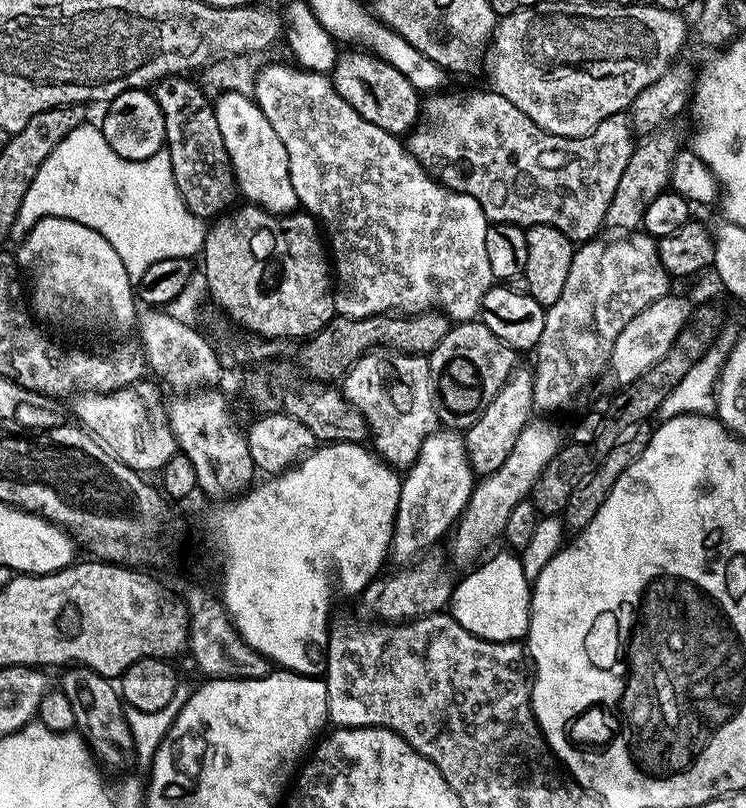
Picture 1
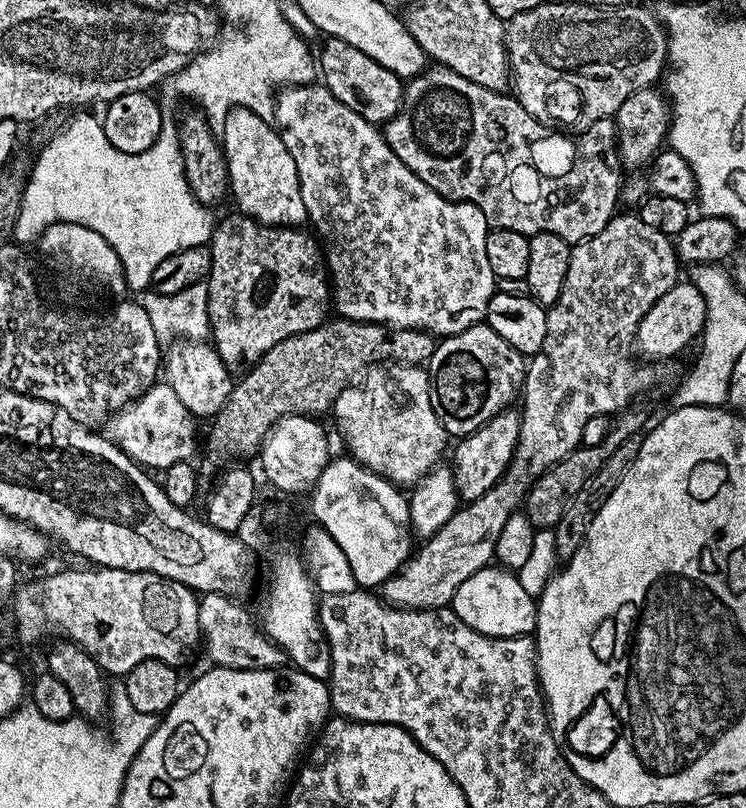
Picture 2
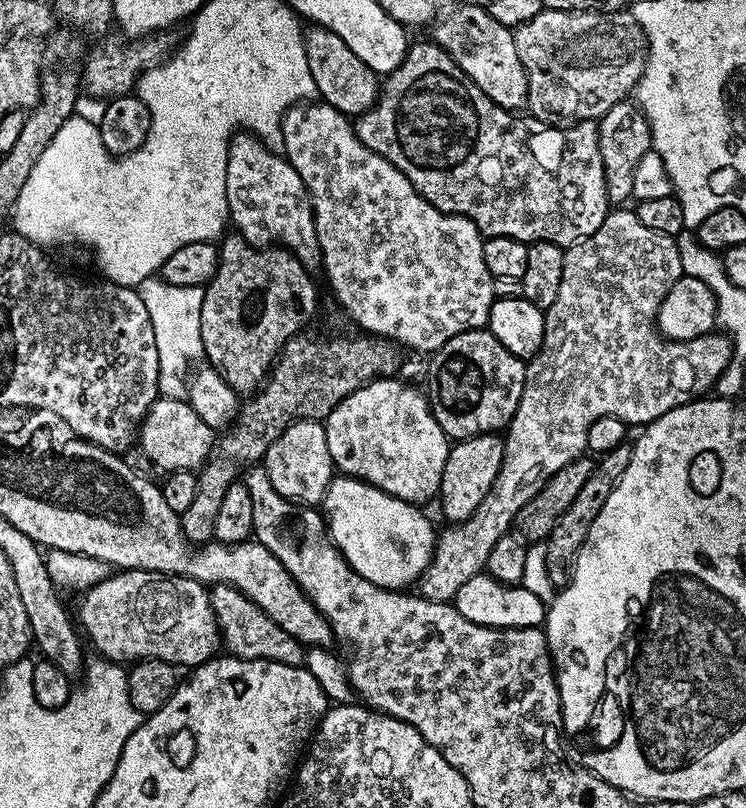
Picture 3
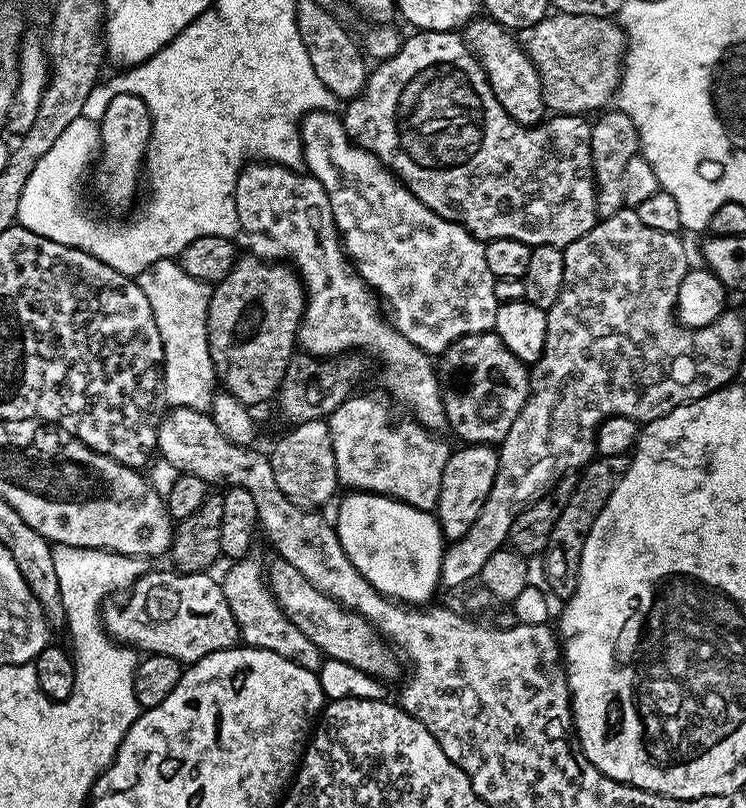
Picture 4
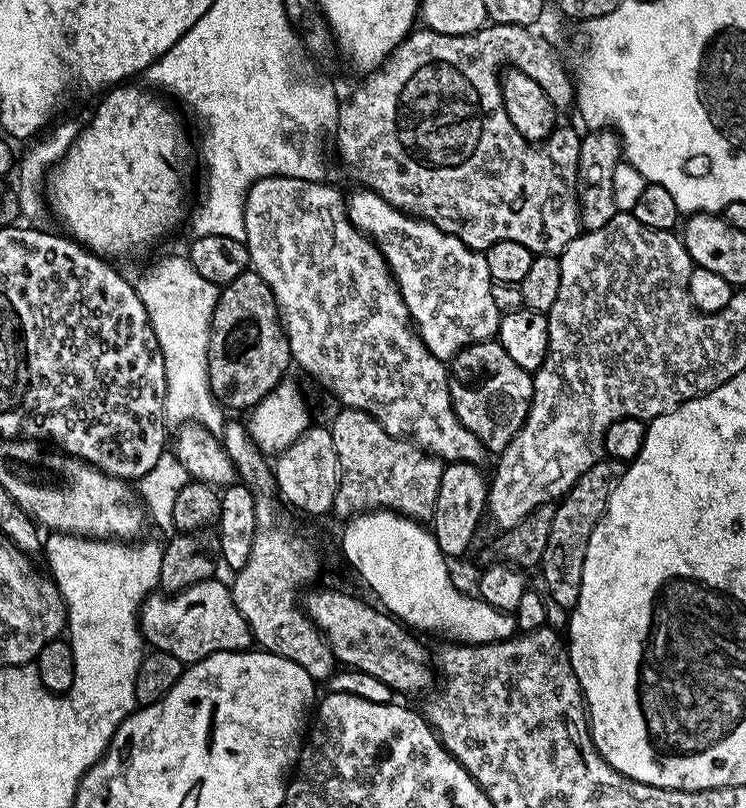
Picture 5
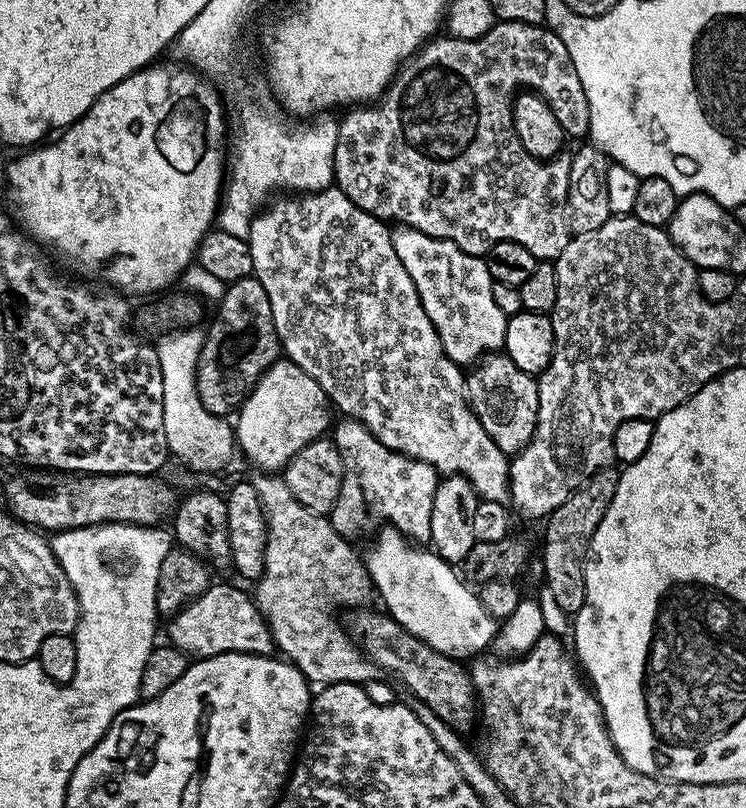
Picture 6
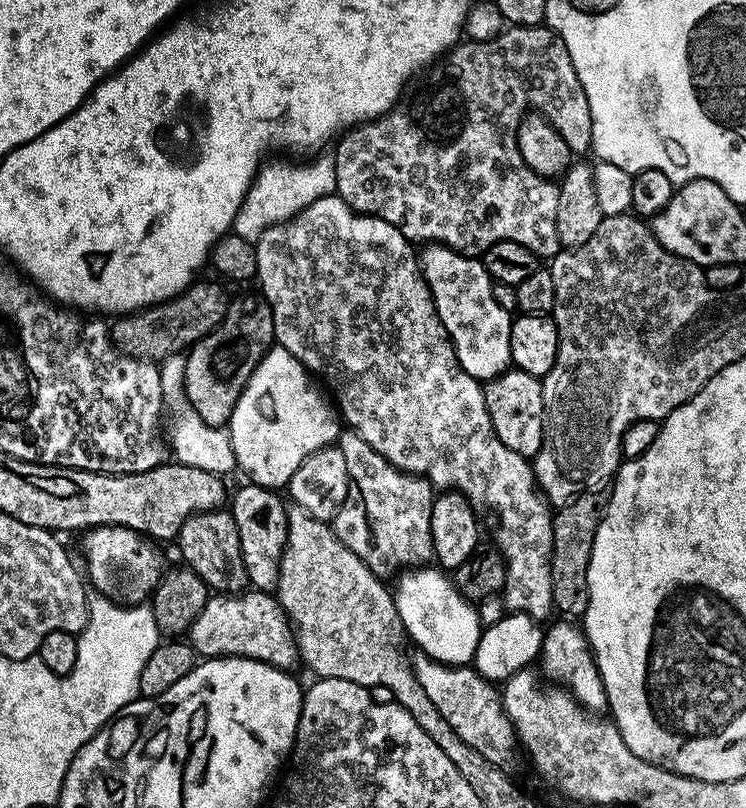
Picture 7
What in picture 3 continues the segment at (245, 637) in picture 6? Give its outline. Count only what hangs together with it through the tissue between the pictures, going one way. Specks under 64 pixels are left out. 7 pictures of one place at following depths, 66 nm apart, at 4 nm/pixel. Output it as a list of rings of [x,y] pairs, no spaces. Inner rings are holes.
[[[142,568],[120,570],[83,593],[80,600],[78,624],[83,635],[92,639],[101,657],[113,662],[165,660],[181,669],[195,670],[221,651],[220,623],[212,609],[209,589],[188,576],[174,576],[163,572],[145,572]]]

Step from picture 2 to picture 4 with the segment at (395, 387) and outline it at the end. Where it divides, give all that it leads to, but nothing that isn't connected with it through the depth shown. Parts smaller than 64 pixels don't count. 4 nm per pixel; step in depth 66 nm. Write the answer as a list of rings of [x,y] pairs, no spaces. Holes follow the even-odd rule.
[[[358,395],[349,396],[327,417],[337,481],[348,490],[389,496],[423,512],[432,512],[438,502],[438,490],[442,490],[442,470],[446,470],[450,455],[447,442],[415,419],[395,424],[382,401]]]

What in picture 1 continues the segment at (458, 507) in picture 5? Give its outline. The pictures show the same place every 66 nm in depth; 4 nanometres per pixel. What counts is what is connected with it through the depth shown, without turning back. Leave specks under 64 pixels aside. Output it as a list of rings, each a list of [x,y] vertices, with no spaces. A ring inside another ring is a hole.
[[[523,366],[513,368],[502,386],[502,390],[498,390],[494,402],[490,402],[490,406],[486,406],[486,410],[478,418],[478,422],[474,422],[463,433],[464,444],[468,448],[468,455],[472,461],[472,471],[477,477],[483,478],[491,472],[497,471],[502,466],[502,462],[509,457],[510,450],[514,448],[514,442],[517,441],[523,428],[533,419],[533,402],[533,369],[531,367],[523,368]]]

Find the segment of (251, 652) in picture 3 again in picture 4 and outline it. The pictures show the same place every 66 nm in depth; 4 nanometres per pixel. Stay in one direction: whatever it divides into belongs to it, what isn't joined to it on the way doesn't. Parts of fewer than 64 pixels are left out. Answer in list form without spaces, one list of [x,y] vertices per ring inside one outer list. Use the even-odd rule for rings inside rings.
[[[245,558],[235,561],[231,565],[232,569],[222,576],[226,602],[230,606],[230,614],[234,616],[234,622],[240,631],[241,641],[250,648],[261,648],[262,650],[270,650],[274,654],[282,654],[282,658],[292,660],[298,666],[316,672],[322,663],[322,653],[318,650],[318,646],[314,646],[314,642],[310,642],[310,638],[306,638],[306,634],[302,634],[302,630],[298,630],[298,626],[294,626],[294,622],[290,622],[290,618],[286,618],[286,614],[282,614],[278,602],[272,597],[271,588],[266,583],[265,569],[262,564],[252,559]]]

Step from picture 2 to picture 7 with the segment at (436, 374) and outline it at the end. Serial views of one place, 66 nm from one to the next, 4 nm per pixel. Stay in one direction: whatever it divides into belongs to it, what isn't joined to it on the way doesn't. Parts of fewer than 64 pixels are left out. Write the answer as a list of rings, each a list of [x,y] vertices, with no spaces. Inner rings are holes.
[[[509,370],[483,385],[486,410],[498,438],[510,450],[535,458],[544,433],[544,386],[537,377],[519,370]]]

